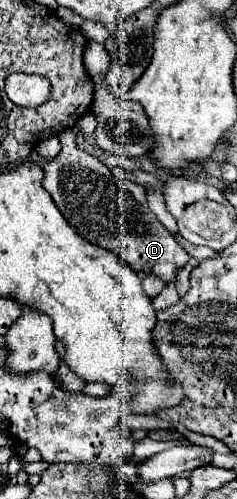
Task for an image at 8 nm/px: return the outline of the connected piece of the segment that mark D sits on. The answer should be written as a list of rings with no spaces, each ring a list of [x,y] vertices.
[[[75,137],[63,139],[59,155],[45,163],[43,169],[43,187],[49,191],[51,199],[71,227],[75,227],[75,231],[87,241],[109,251],[117,251],[121,261],[125,261],[131,269],[153,271],[169,283],[189,261],[187,251],[175,243],[173,235],[149,211],[145,189],[131,181],[117,179],[103,161],[81,151]]]

